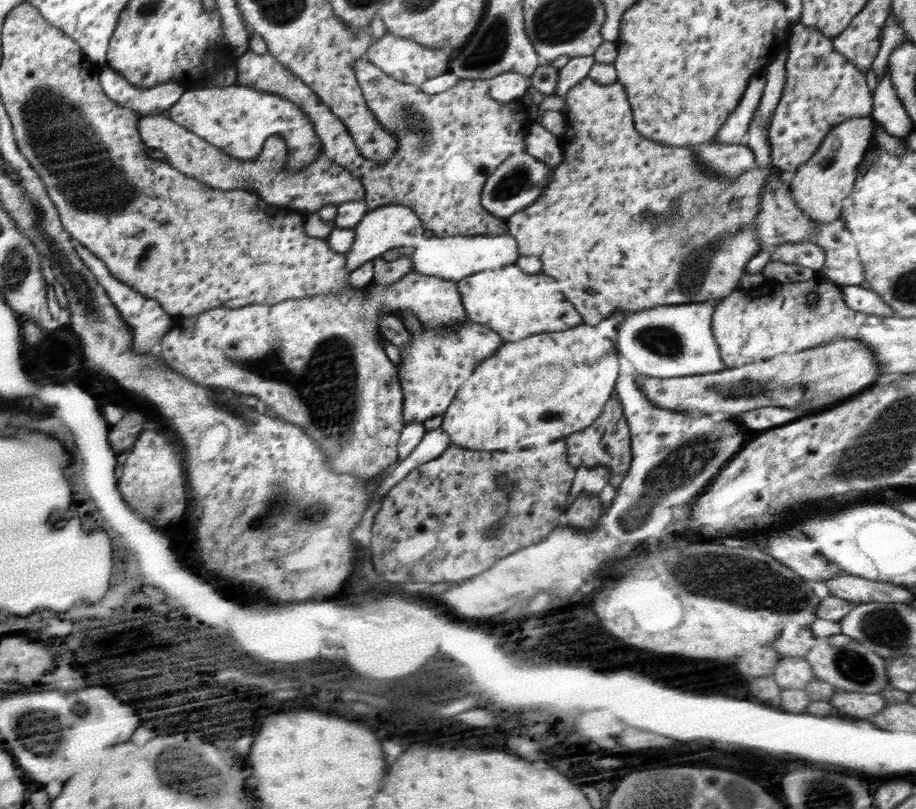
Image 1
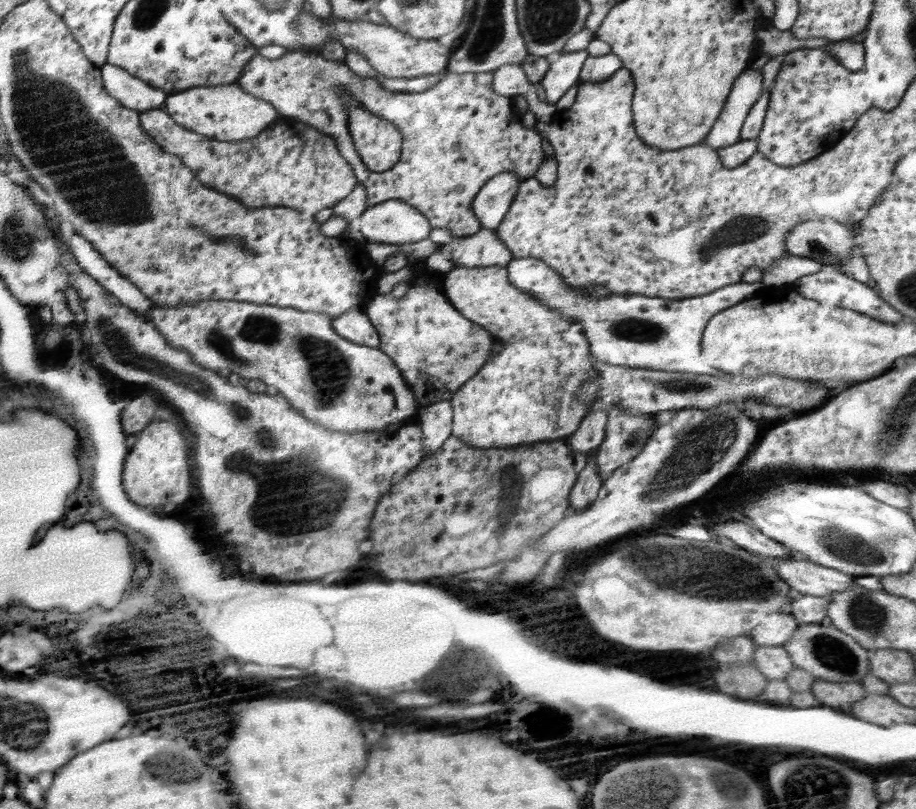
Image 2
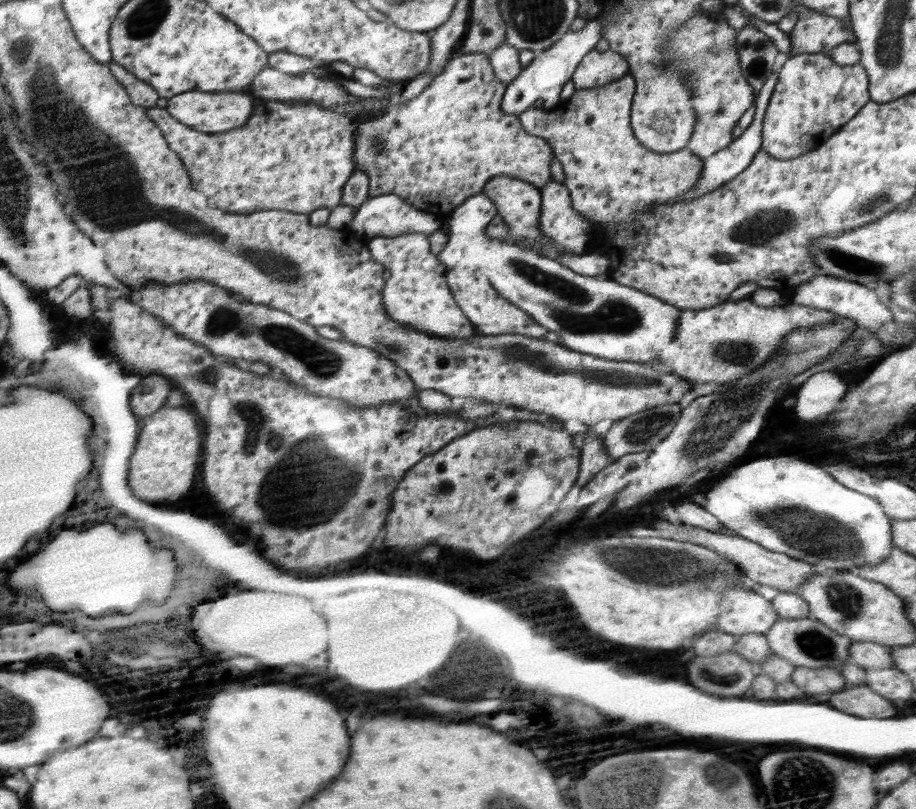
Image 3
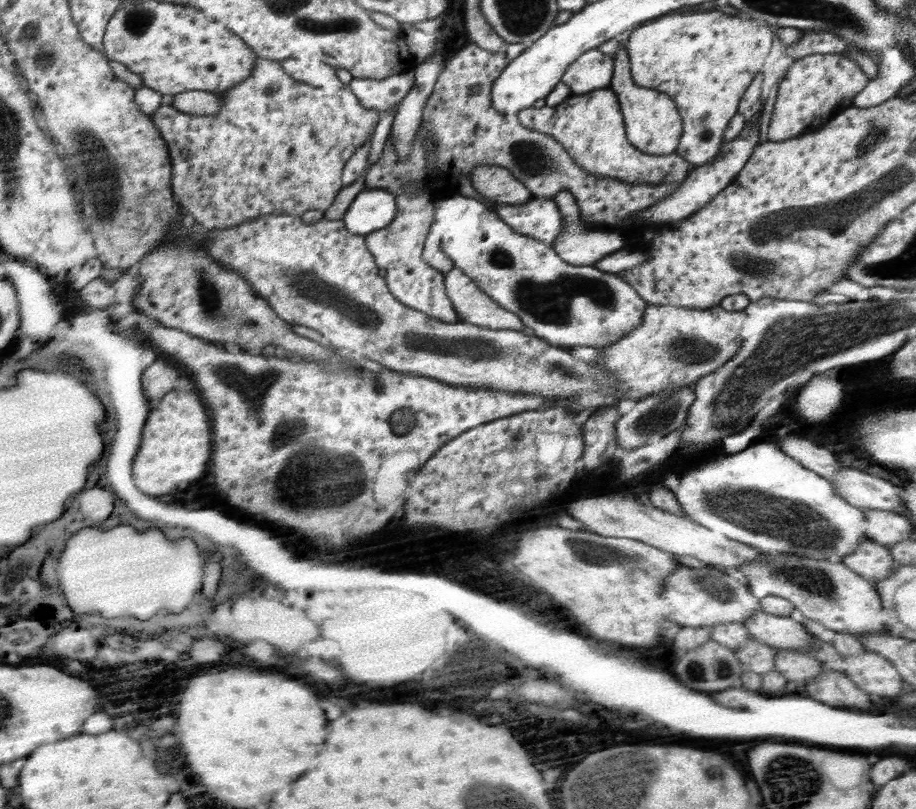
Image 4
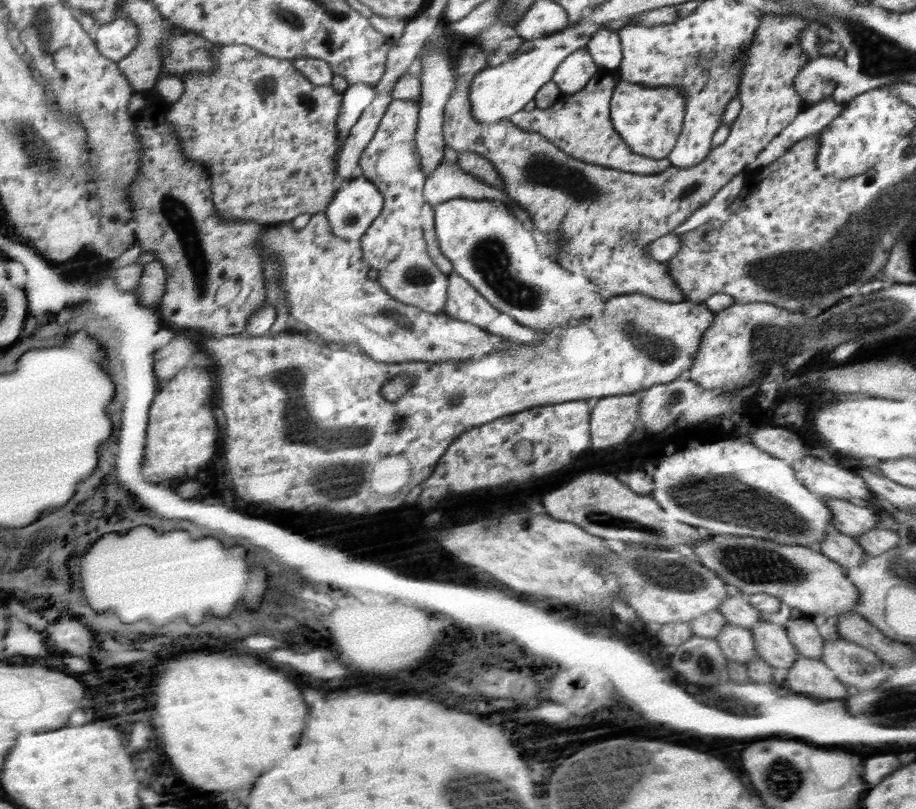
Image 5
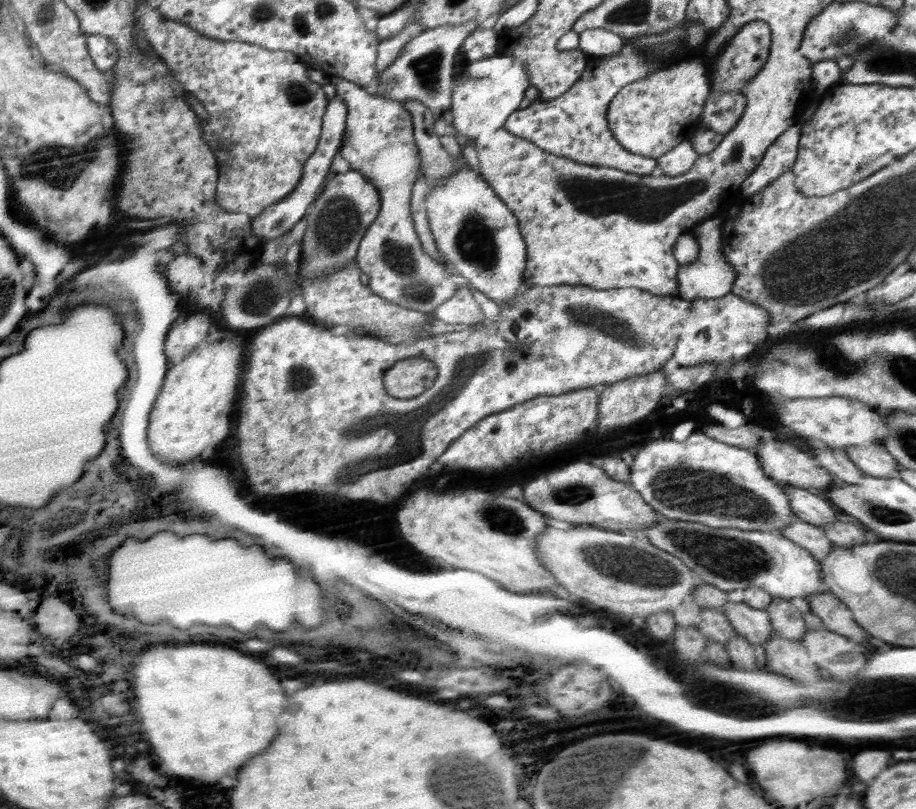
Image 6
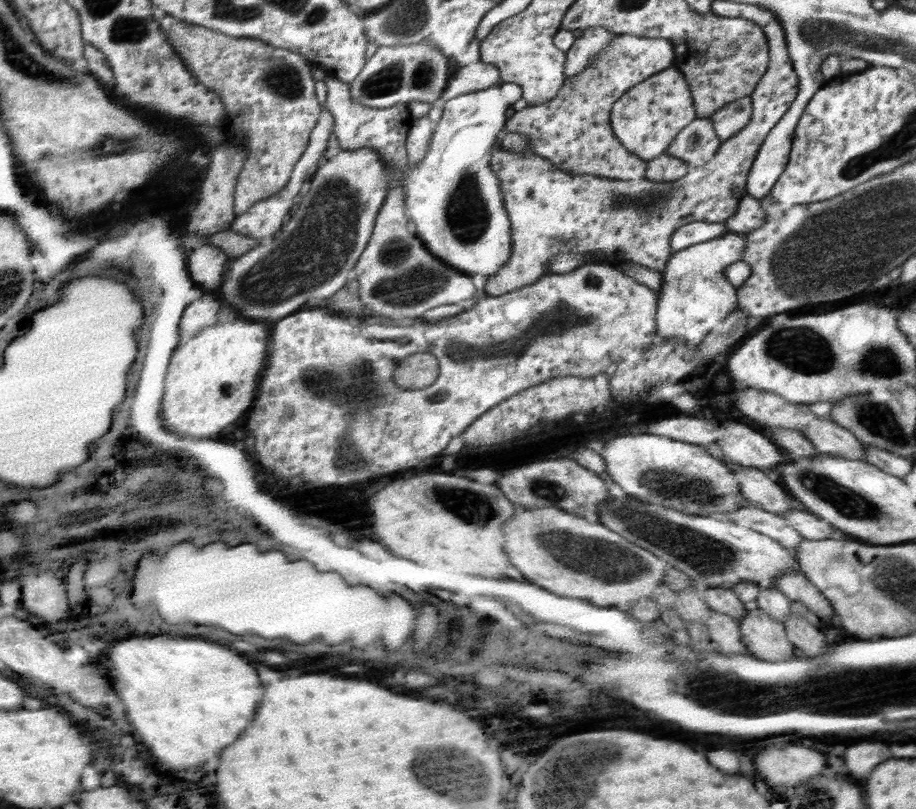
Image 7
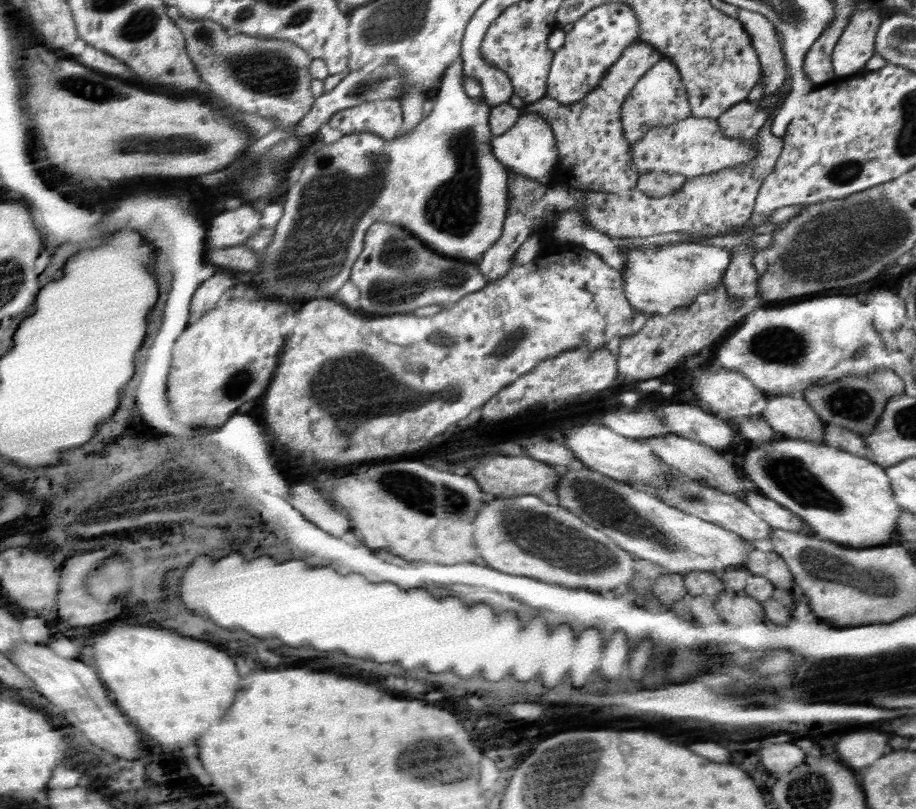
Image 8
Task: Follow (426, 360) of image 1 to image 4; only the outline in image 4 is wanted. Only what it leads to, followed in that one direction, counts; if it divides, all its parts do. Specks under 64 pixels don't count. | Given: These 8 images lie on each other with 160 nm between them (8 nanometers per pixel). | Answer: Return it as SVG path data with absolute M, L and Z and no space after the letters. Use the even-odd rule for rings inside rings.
M402 191L395 196L400 212L388 228L364 236L368 250L377 260L378 267L386 270L385 280L394 298L414 310L429 315L430 318L450 324L460 322L461 318L457 315L445 287L445 275L424 260L424 248L429 230L432 224L440 219L439 206L434 204L426 191L416 194Z

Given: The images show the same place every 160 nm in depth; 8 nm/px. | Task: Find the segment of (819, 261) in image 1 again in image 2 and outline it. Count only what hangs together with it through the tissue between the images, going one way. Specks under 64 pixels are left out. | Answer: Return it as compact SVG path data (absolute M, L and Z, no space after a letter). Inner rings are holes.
M786 254L786 257L774 261L768 270L764 270L762 282L765 288L790 287L798 278L816 274L822 267L823 265L814 259Z

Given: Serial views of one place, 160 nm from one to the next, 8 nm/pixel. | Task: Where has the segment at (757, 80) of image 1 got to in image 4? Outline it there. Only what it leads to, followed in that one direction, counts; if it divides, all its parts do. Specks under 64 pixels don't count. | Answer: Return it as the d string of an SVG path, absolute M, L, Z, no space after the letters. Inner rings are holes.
M720 10L662 15L641 23L627 38L630 74L638 86L662 91L676 103L683 120L683 131L675 153L696 166L714 159L724 144L722 137L730 119L737 113L742 95L760 71L774 38L767 25L757 25L744 15L726 14Z

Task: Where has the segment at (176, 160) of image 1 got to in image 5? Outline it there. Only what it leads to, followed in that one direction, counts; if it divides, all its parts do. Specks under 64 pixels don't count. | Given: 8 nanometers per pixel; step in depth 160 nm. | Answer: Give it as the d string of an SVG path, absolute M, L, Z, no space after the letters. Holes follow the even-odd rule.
M222 45L217 50L217 69L213 73L190 73L184 74L181 78L185 84L186 96L182 96L176 104L171 106L170 121L173 131L177 135L178 142L181 143L186 158L202 163L209 172L212 179L213 203L217 213L223 219L231 221L252 221L265 226L273 226L278 223L286 223L301 214L316 214L325 212L330 206L334 194L336 194L335 180L337 177L337 167L335 154L340 152L342 144L337 138L336 117L340 110L342 96L332 90L330 85L315 85L293 65L293 59L283 59L272 57L256 50L248 45Z

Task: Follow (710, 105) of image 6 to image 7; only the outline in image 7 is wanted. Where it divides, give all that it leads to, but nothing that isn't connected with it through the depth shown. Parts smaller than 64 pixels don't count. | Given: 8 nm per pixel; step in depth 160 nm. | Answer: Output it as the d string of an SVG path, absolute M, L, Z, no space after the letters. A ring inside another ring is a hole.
M745 96L734 100L734 102L729 102L708 118L712 121L715 133L723 143L748 126L752 111L751 98Z

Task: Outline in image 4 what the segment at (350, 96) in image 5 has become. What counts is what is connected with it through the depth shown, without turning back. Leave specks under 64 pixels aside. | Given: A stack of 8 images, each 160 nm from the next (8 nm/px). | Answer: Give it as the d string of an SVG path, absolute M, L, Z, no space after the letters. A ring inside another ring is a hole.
M415 70L406 74L395 74L382 80L353 78L349 89L356 95L362 106L385 111L407 95L415 81Z

